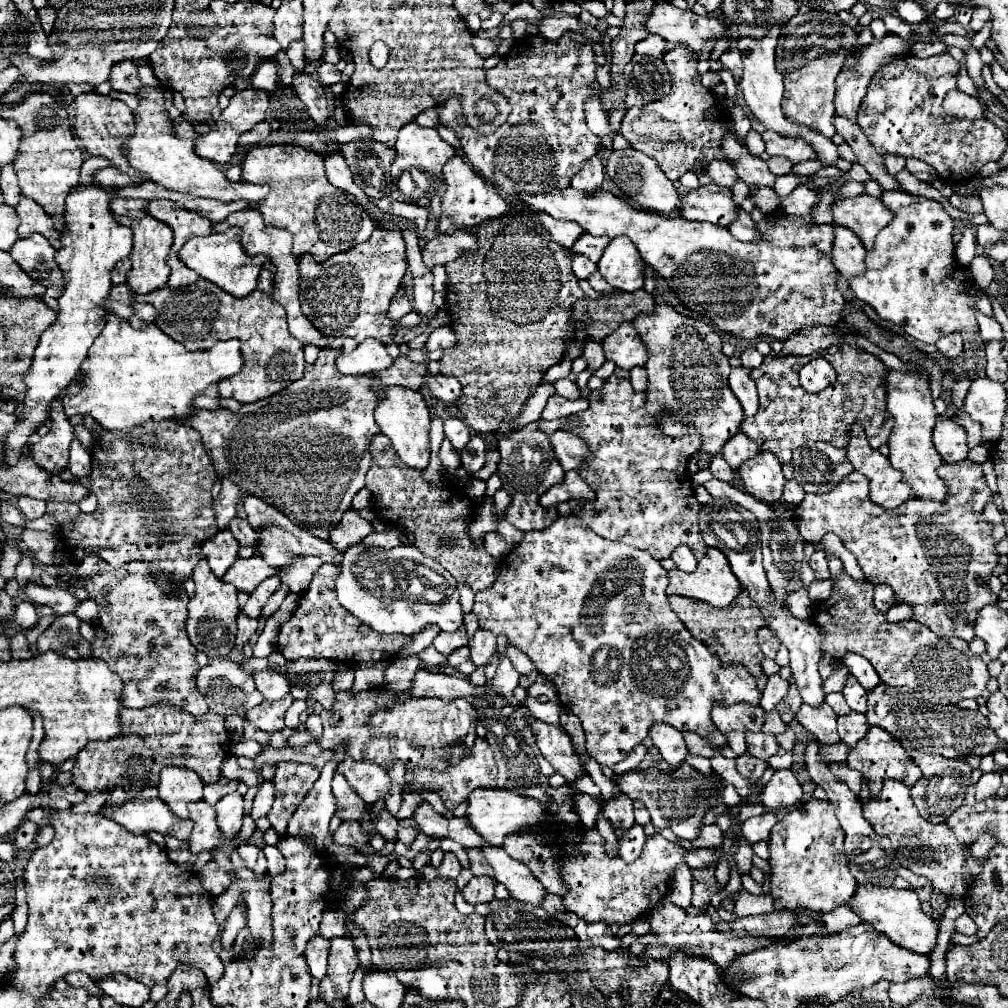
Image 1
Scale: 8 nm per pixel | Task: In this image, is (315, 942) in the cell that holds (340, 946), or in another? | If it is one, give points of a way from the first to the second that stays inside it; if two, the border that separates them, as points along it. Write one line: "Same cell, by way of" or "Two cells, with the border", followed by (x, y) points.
Two cells, with the border (320, 981), (321, 979), (323, 979), (323, 977), (325, 977), (327, 972), (328, 954), (331, 948), (330, 940)

